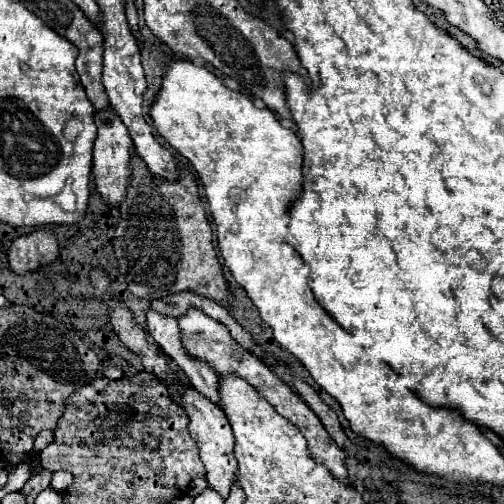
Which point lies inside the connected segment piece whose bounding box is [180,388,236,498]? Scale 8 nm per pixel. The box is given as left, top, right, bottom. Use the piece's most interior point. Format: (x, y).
(209, 427)

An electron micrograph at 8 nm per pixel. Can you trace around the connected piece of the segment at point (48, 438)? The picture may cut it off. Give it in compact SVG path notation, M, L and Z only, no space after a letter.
M44 430L40 432L34 440L34 451L41 452L48 444L52 442L54 438L53 431Z

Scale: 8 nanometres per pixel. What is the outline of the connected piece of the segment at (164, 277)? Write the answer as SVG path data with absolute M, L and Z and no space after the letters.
M138 156L132 160L132 184L128 188L126 200L120 206L120 222L114 234L114 254L118 258L118 270L126 278L126 292L142 298L156 300L170 294L178 294L190 290L204 298L216 300L218 304L228 306L226 302L232 298L228 282L222 272L222 264L218 262L214 244L212 244L212 228L208 222L208 214L202 208L198 186L188 170L180 172L176 182L168 182L164 178L156 178L148 172L146 164L140 162Z

